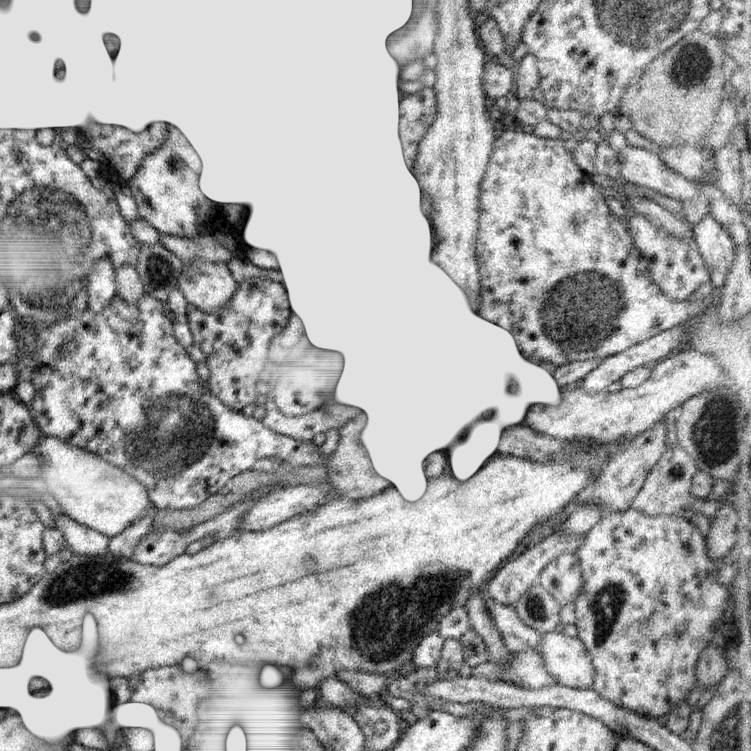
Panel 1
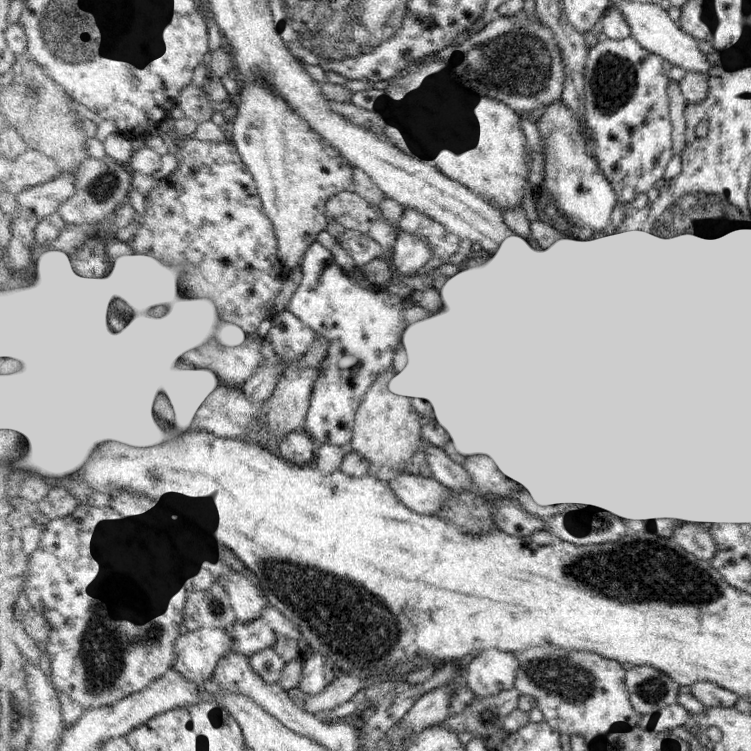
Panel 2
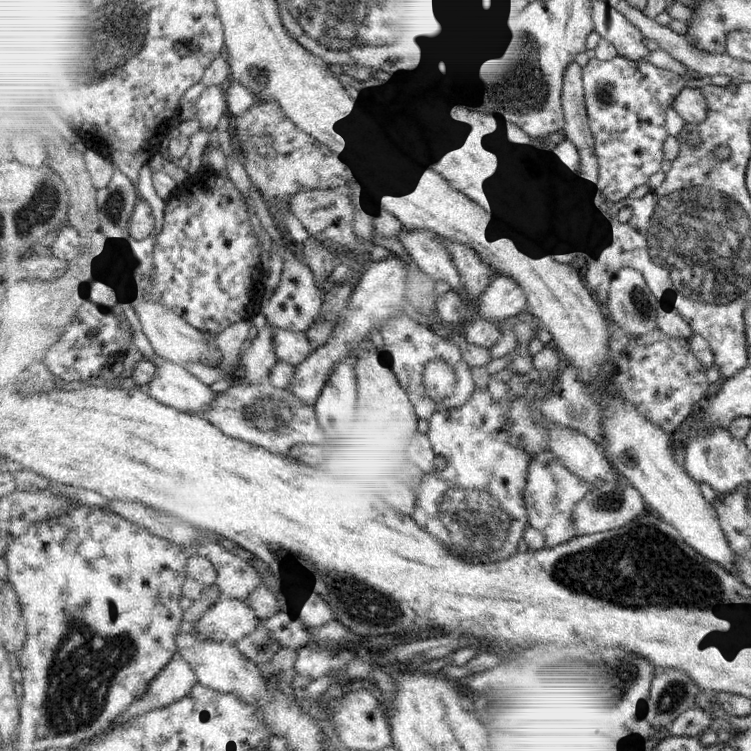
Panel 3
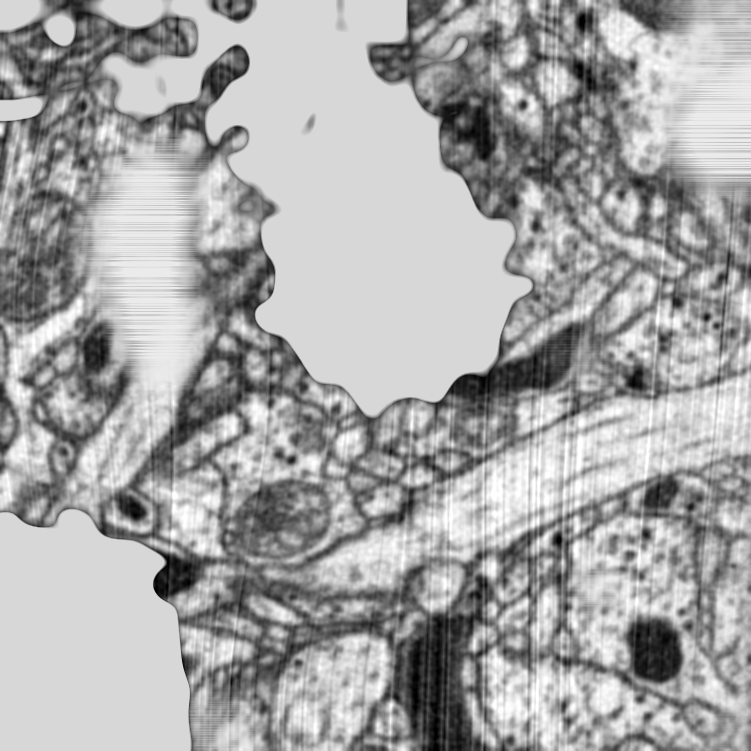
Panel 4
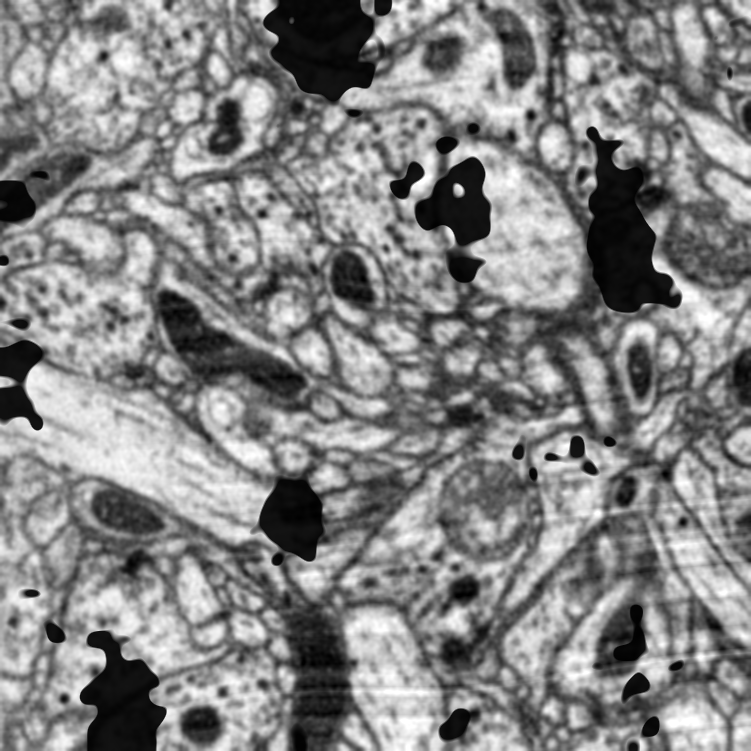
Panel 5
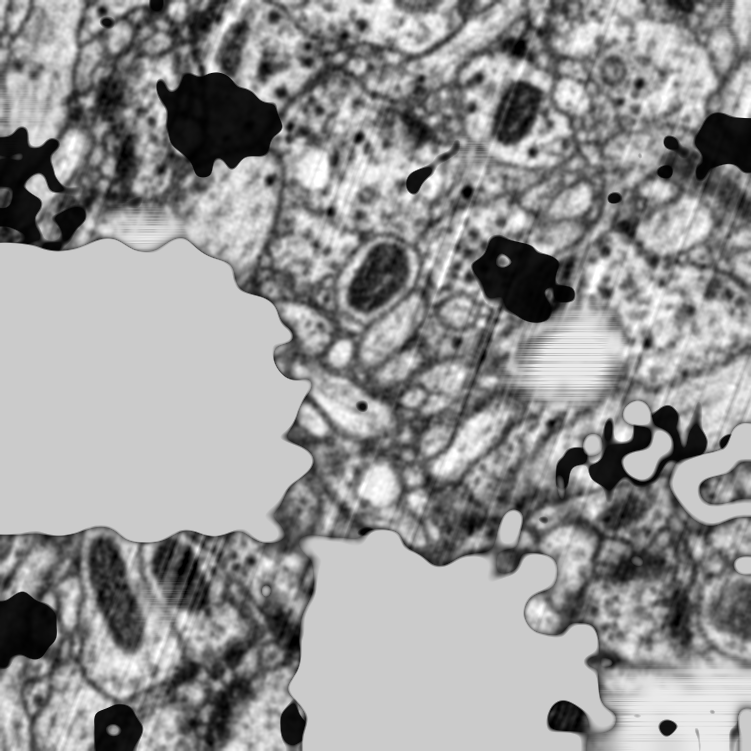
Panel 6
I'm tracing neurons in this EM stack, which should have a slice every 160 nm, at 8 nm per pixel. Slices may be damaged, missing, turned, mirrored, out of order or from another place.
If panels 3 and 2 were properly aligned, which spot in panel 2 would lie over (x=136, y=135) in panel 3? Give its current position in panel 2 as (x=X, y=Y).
(x=124, y=115)

